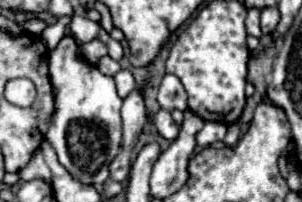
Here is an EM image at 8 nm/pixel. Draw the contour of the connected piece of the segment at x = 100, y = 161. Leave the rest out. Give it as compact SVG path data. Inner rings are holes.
M64 35L60 43L50 49L50 79L54 85L56 95L56 113L54 121L46 133L46 141L54 147L58 161L68 169L74 179L86 183L86 185L102 185L108 179L108 167L112 159L120 151L120 139L122 139L122 119L120 119L120 107L122 99L116 93L114 79L108 75L102 75L96 65L86 63L76 49L76 39L72 35Z

